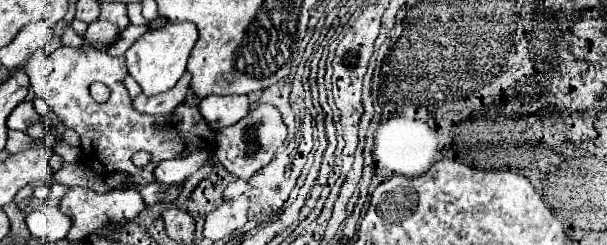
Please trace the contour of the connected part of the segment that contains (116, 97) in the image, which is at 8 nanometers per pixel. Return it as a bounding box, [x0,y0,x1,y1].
[27,46,215,186]

